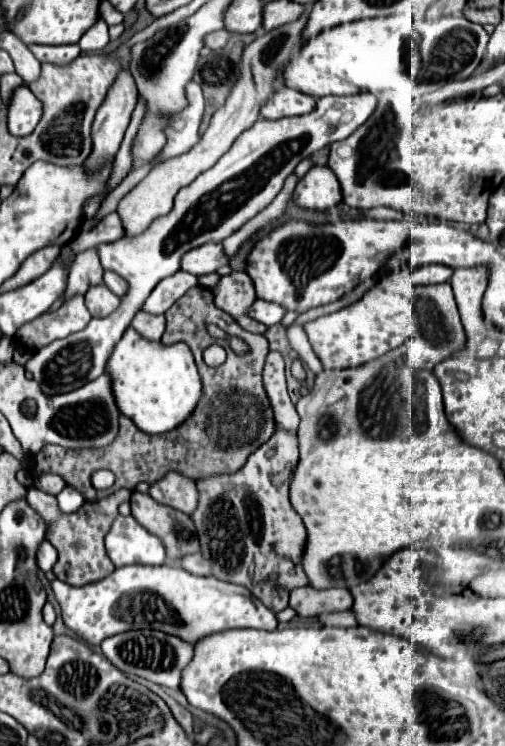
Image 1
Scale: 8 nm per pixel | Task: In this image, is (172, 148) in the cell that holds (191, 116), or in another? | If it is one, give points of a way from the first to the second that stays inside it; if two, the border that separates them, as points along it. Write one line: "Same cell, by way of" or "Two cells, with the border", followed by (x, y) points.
Same cell, by way of (183, 137)

